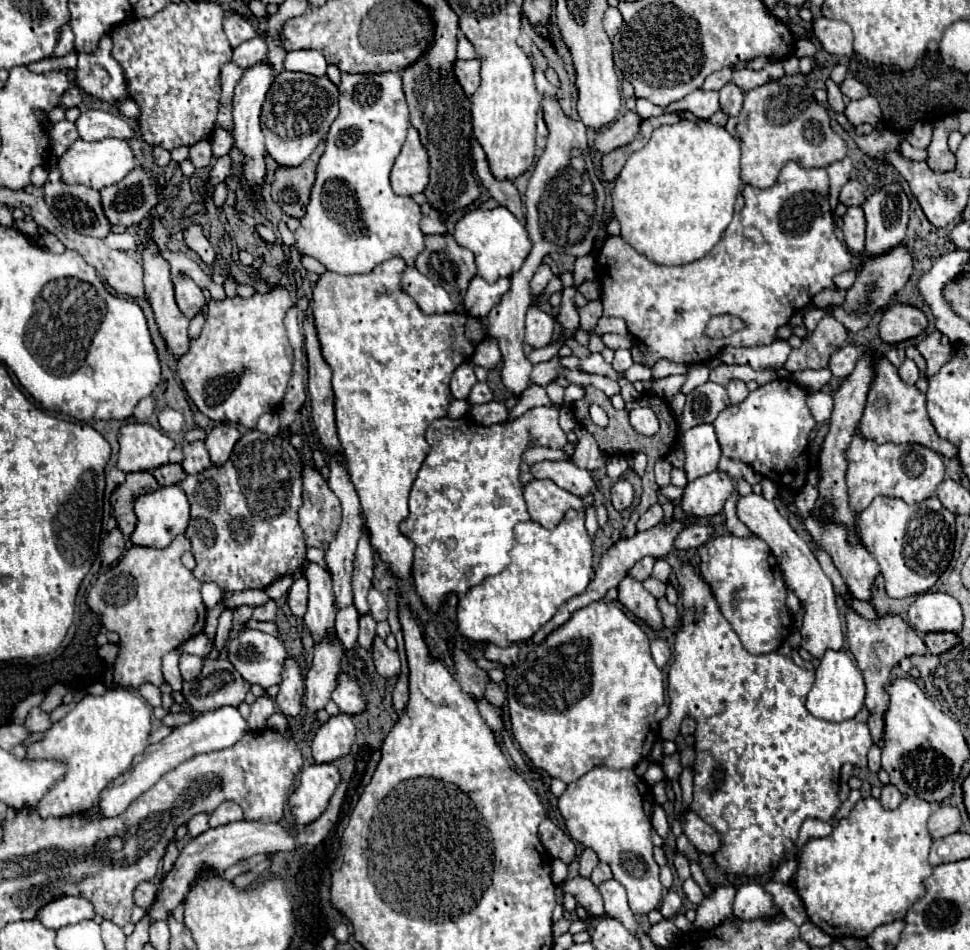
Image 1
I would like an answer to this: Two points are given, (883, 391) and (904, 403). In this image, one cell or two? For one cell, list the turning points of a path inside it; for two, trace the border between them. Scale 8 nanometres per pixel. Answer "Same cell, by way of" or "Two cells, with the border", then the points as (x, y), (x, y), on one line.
Same cell, by way of (894, 398)

